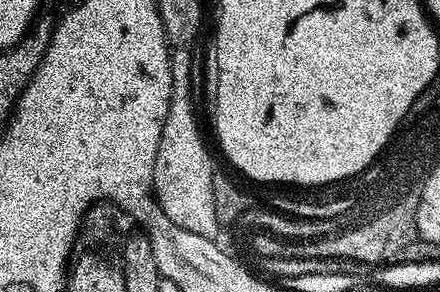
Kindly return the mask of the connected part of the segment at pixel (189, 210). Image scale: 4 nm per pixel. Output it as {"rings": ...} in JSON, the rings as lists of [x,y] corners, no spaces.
{"rings":[[[175,49],[171,53],[171,100],[161,129],[161,145],[157,149],[153,195],[169,221],[181,229],[189,229],[194,235],[215,237],[221,231],[213,205],[213,177],[217,167],[211,164],[211,155],[199,132],[195,99],[191,96],[191,55],[187,51],[190,50]]]}

